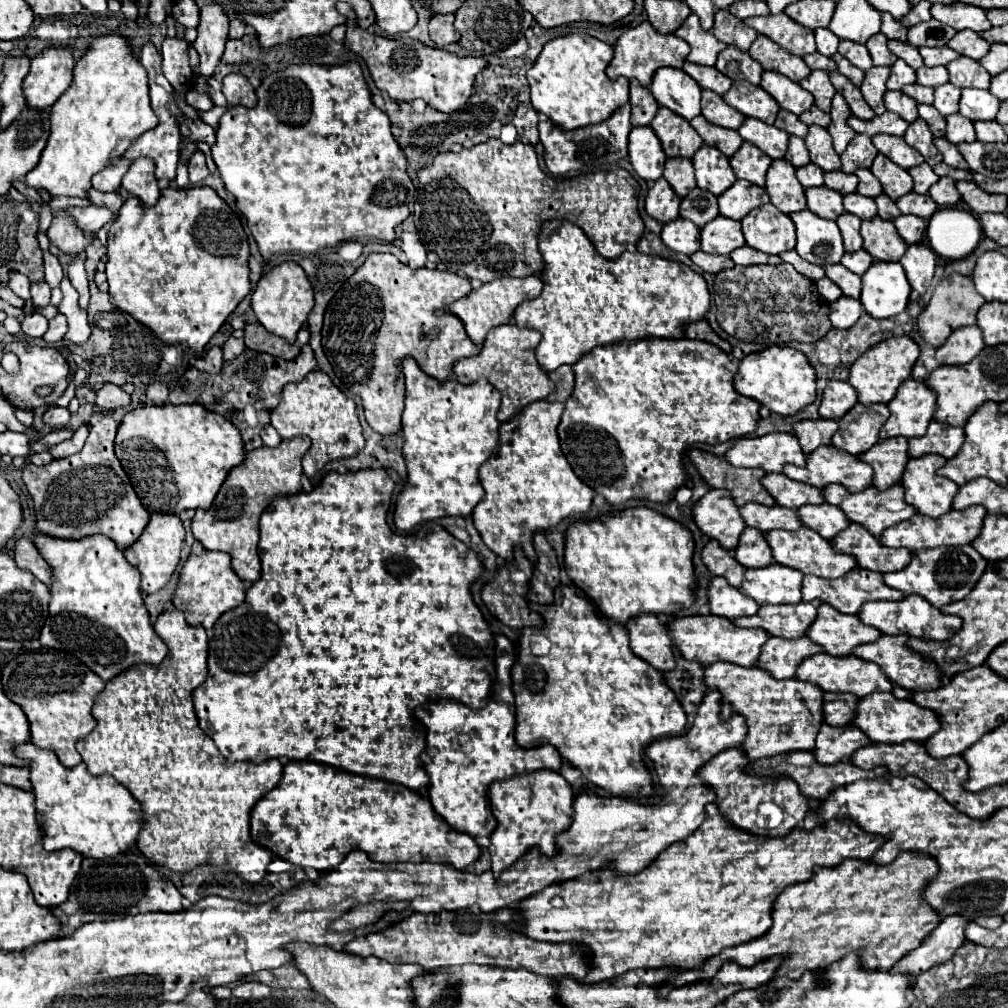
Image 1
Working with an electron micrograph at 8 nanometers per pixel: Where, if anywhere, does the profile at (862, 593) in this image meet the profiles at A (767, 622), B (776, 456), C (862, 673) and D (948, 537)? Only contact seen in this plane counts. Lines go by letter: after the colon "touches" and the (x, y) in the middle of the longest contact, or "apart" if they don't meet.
A: touches (813, 599)
B: apart
C: apart
D: apart

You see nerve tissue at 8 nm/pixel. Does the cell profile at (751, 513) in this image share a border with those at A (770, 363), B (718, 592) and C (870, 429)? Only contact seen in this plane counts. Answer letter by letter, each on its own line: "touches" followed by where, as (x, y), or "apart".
A: apart
B: apart
C: apart

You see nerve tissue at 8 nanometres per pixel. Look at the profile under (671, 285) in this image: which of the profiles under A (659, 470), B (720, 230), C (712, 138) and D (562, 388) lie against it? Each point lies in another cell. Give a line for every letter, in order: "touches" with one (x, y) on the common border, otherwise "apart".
A: touches (625, 339)
B: apart
C: apart
D: touches (560, 367)

